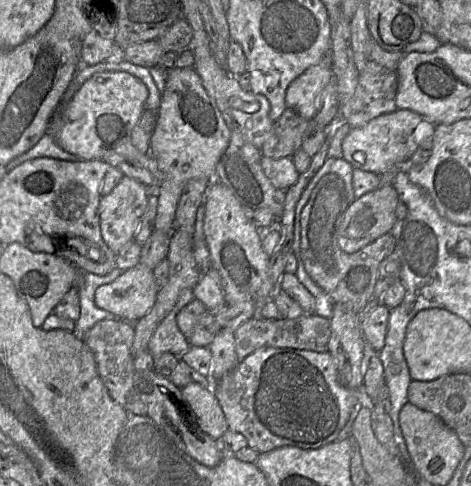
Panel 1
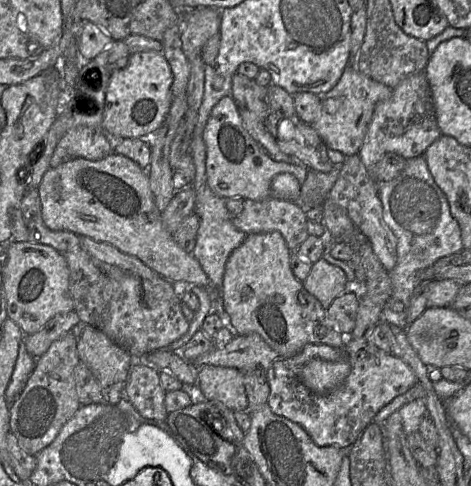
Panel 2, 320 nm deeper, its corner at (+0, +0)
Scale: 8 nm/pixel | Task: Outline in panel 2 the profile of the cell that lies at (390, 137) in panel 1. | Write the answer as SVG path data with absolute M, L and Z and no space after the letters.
M347 66L337 84L320 96L320 115L311 124L325 145L341 152L345 157L359 153L368 124L379 101L392 95L392 89Z

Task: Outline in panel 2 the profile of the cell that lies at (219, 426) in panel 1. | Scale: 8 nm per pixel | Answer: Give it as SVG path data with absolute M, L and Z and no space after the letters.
M204 365L197 369L201 398L219 401L232 411L248 411L244 373L236 368Z

